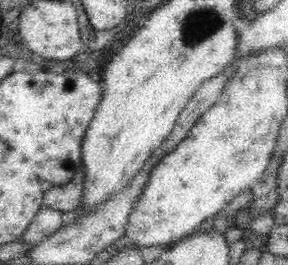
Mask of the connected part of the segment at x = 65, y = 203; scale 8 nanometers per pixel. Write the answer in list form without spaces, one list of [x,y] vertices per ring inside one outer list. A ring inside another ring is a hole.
[[[78,170],[67,184],[54,186],[49,192],[45,192],[43,206],[64,211],[69,216],[81,204],[83,180],[85,180],[85,171]]]

